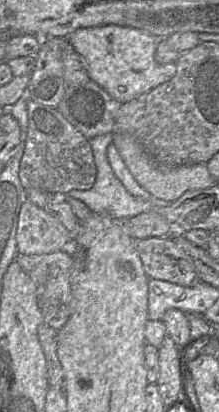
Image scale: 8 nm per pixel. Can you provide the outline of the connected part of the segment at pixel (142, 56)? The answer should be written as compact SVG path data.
M109 24L79 28L68 39L82 59L90 79L120 103L126 103L169 81L177 71L176 62L156 62L159 39L144 30Z

